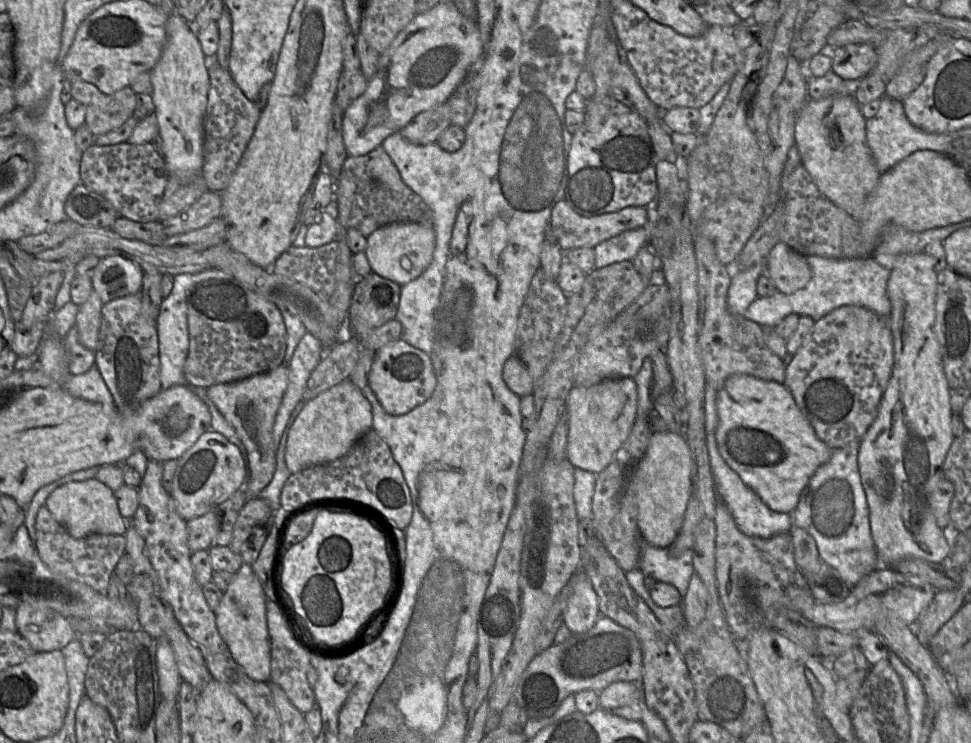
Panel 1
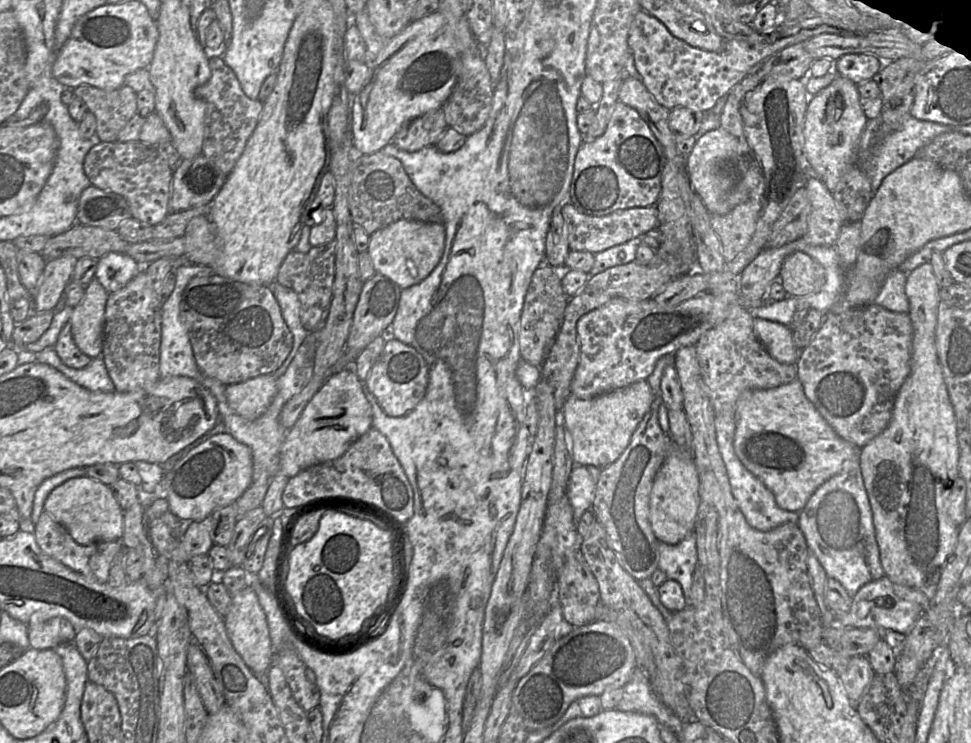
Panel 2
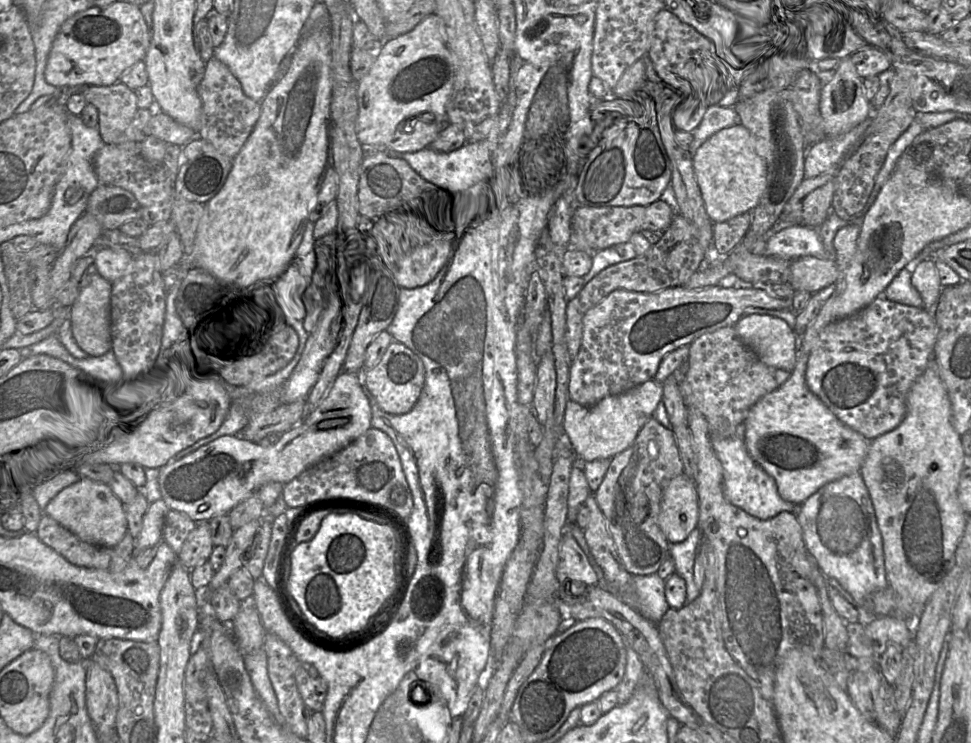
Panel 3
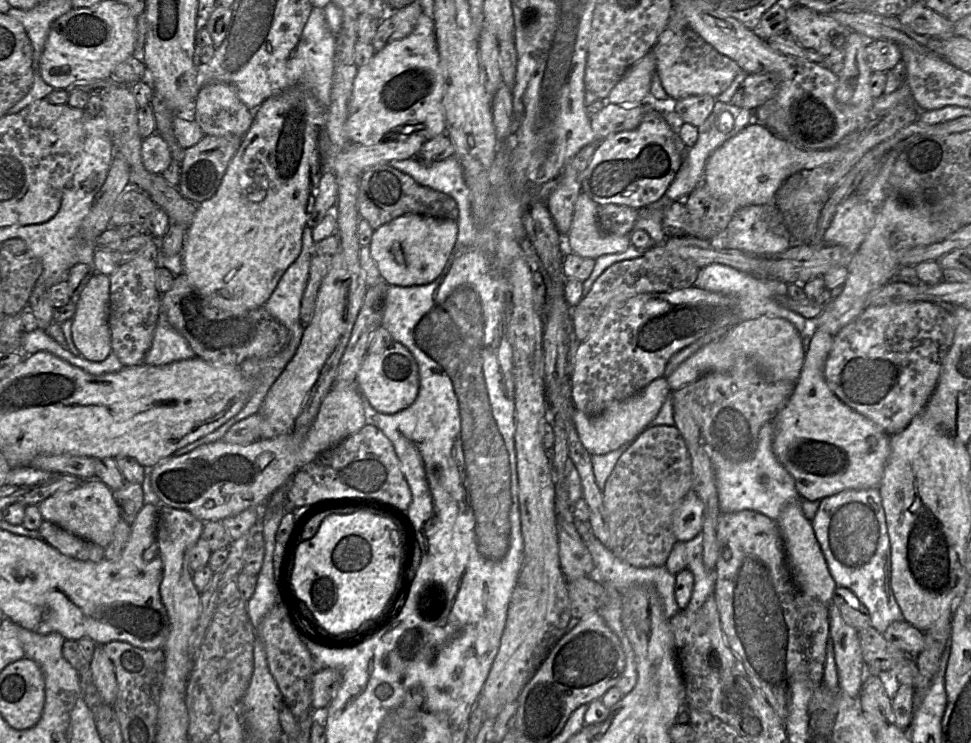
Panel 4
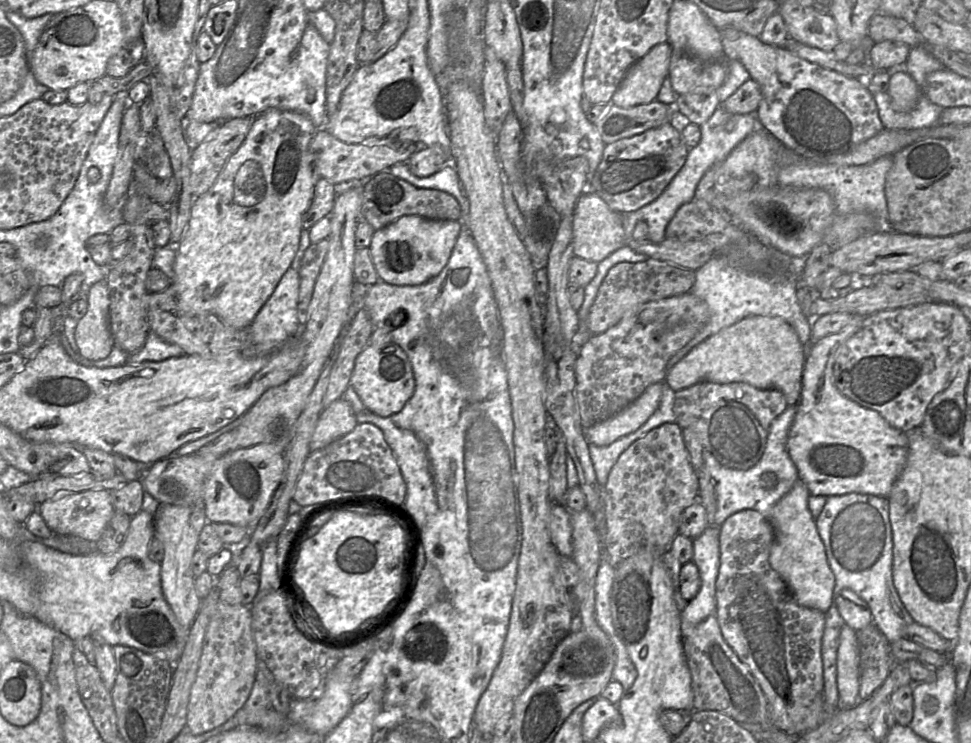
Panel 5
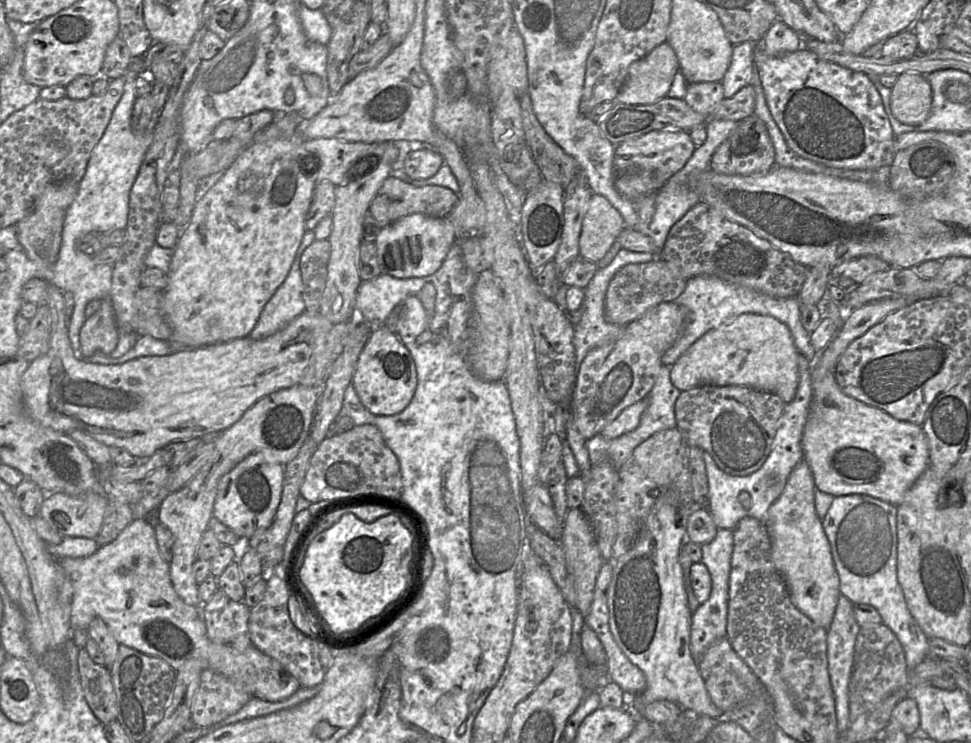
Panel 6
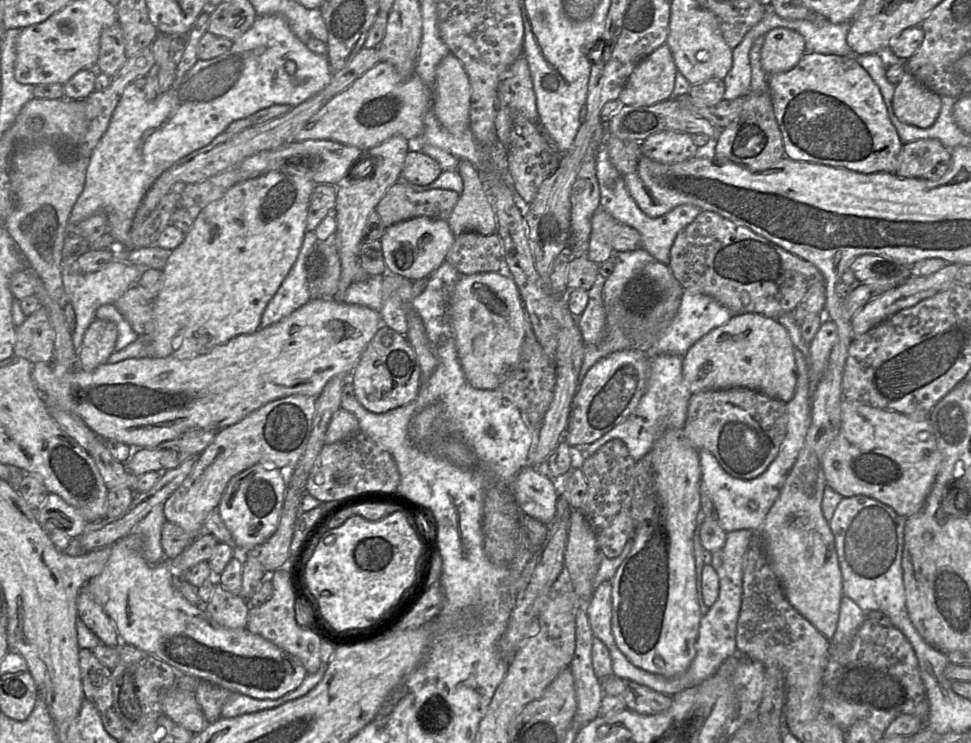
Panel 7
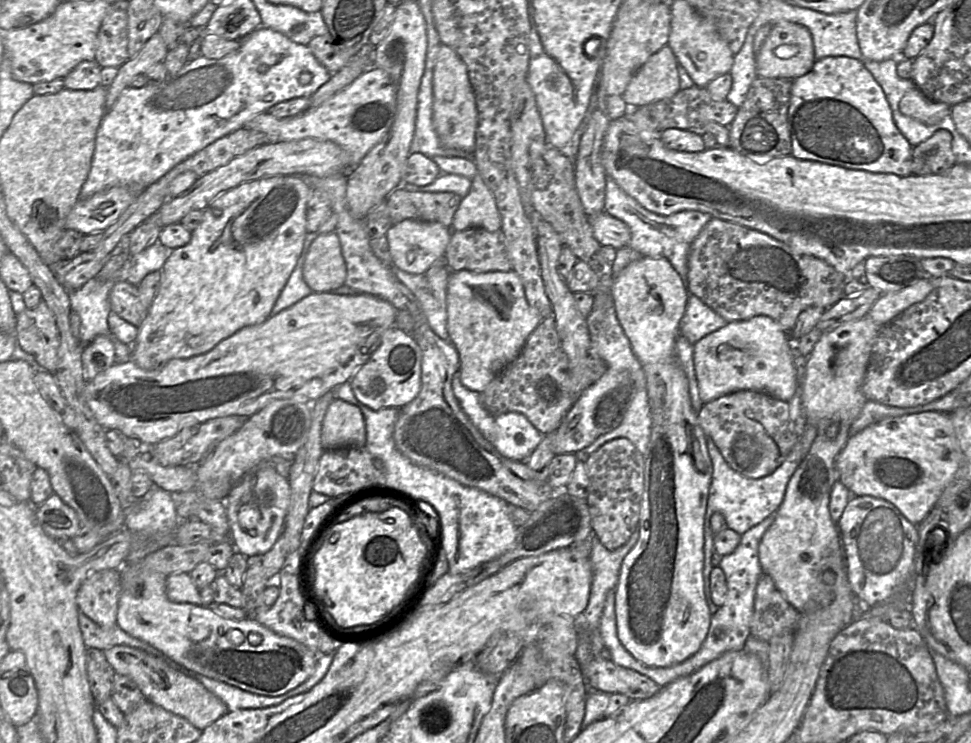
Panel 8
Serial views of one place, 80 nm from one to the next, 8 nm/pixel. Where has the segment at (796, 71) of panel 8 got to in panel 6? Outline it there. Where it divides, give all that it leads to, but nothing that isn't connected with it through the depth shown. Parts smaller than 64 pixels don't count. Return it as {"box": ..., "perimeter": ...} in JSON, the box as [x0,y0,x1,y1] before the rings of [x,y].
{"box":[761,19,803,56],"perimeter":[[[777,19],[761,39],[763,51],[769,56],[778,56],[797,51],[803,47],[803,37]]]}

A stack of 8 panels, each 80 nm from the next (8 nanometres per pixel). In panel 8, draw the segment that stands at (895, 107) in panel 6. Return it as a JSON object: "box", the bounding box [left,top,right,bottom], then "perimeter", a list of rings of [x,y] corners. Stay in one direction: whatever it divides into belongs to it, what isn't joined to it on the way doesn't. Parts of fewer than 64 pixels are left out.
{"box":[899,86,951,126],"perimeter":[[[916,86],[916,88],[907,91],[901,98],[899,109],[904,115],[931,126],[937,124],[946,114],[949,114],[951,107],[943,102],[929,99]]]}

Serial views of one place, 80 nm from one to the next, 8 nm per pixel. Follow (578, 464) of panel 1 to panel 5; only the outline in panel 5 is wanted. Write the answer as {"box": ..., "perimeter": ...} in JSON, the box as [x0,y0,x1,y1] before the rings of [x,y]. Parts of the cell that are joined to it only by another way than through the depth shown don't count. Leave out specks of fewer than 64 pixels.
{"box":[584,382,661,446],"perimeter":[[[661,382],[649,385],[637,399],[619,412],[584,429],[587,442],[606,446],[636,431],[655,412],[660,403],[661,394]]]}

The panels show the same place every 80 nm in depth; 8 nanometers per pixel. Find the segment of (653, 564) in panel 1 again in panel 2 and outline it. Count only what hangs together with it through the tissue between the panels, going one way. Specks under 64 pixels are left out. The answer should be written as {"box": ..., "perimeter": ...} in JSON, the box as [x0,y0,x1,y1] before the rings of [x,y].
{"box":[658,529,697,606],"perimeter":[[[694,529],[682,541],[676,544],[659,542],[658,553],[658,569],[665,573],[667,579],[675,580],[681,585],[686,605],[688,606],[688,597],[692,588],[693,574],[697,565],[696,535],[694,533]]]}

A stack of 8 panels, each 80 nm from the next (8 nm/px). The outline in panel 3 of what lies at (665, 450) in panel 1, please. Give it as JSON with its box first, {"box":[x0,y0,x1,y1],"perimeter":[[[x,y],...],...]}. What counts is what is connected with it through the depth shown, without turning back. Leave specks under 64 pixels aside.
{"box":[658,473,699,543],"perimeter":[[[684,473],[664,486],[658,524],[669,543],[684,541],[698,528],[699,500],[697,486]]]}

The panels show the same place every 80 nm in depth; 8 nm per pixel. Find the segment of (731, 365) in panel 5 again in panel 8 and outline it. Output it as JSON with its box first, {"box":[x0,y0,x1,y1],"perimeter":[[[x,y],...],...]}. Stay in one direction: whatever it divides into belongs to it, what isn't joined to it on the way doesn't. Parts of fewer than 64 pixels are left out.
{"box":[693,316,798,402],"perimeter":[[[767,316],[727,322],[694,344],[693,361],[699,396],[705,402],[738,390],[765,392],[789,402],[798,391],[793,348],[787,332]]]}

